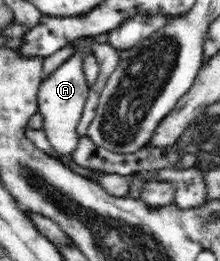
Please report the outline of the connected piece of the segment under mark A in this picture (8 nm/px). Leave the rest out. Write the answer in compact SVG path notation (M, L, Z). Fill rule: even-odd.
M82 37L75 42L77 44L75 53L49 76L44 76L37 94L38 110L43 117L42 129L53 150L61 155L57 160L66 168L71 168L75 164L70 155L77 148L79 138L76 128L89 92L89 82L84 75L83 60L86 54L92 53L94 45L93 37Z

